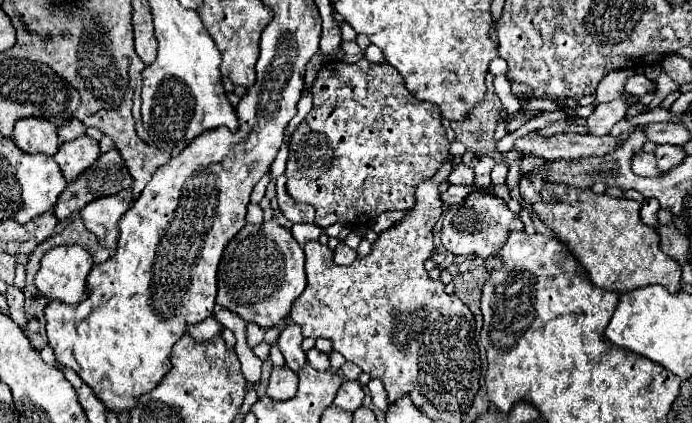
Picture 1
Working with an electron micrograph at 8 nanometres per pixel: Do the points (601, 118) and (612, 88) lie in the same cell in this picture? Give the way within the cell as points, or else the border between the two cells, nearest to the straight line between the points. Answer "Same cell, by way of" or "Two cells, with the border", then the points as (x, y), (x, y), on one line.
Two cells, with the border (596, 104), (616, 100), (617, 98), (632, 101), (632, 104)

